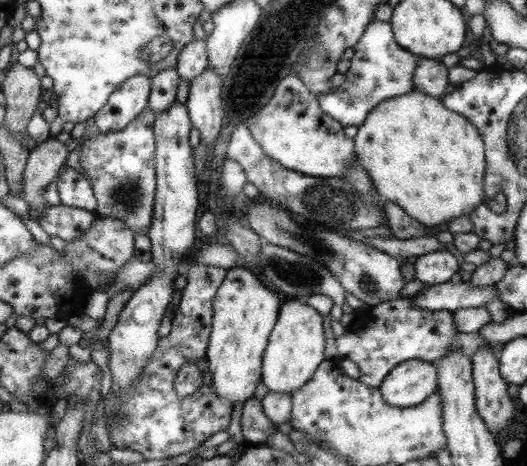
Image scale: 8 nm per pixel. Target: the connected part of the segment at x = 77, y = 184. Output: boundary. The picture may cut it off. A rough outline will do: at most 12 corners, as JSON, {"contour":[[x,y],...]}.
{"contour":[[69,166],[57,190],[65,206],[96,210],[99,199],[88,179]]}

